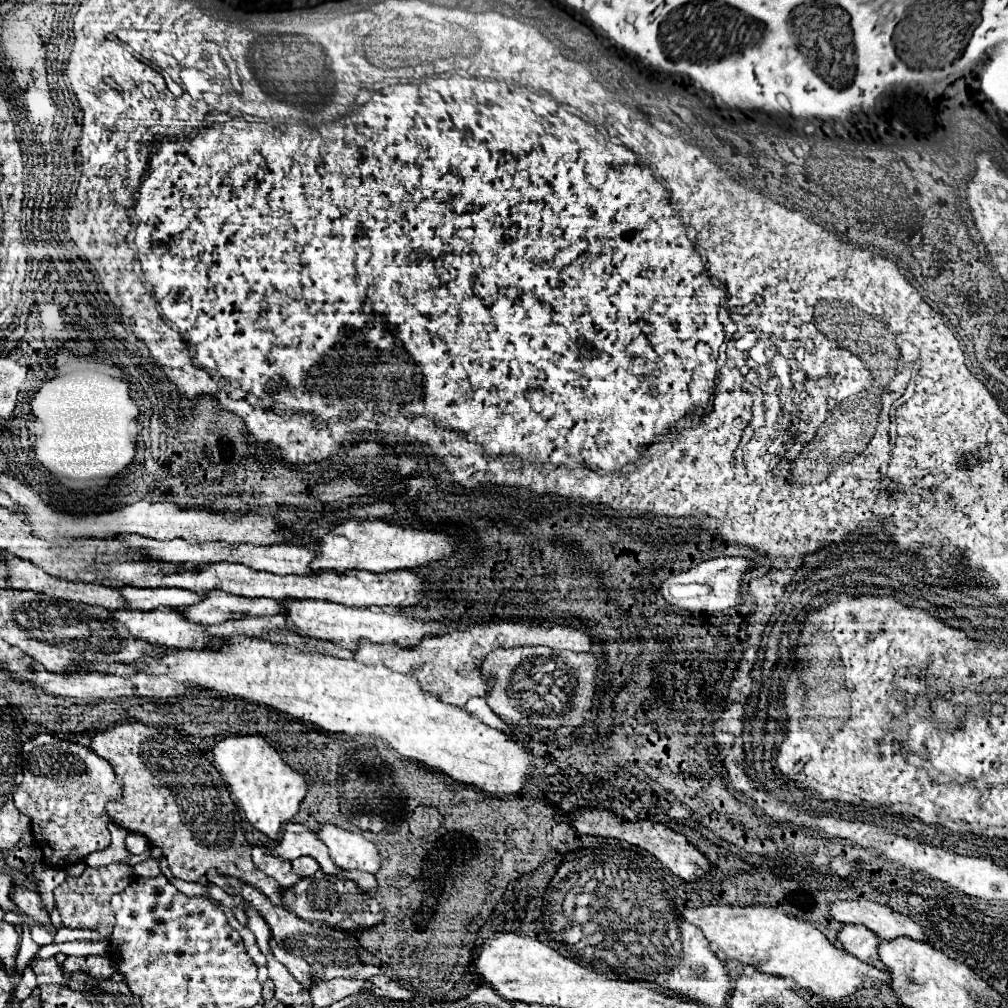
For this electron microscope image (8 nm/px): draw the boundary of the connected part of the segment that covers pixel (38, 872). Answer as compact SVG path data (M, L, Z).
M37 864L35 872L33 872L33 878L35 878L37 886L39 886L39 892L41 892L45 908L51 912L53 906L55 906L53 888L67 878L65 870L63 868L51 868L51 866L45 866L45 864Z

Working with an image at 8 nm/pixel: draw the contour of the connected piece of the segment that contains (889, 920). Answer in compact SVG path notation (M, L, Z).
M855 900L855 902L833 902L831 916L843 924L863 924L873 930L883 940L893 938L913 938L917 942L927 942L927 934L923 928L905 914L899 914L887 906L869 902L869 900Z

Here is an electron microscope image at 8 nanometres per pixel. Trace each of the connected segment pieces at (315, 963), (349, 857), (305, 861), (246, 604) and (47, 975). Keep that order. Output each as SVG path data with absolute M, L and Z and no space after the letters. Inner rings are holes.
M209 872L209 874L207 874L207 880L215 882L215 884L221 886L223 890L227 890L229 894L237 894L237 896L245 898L249 904L253 904L253 906L261 912L261 916L265 918L265 922L269 924L275 942L277 942L281 948L285 948L285 952L289 952L289 954L293 954L293 956L305 958L305 960L313 966L313 974L315 974L317 980L327 982L327 980L337 978L337 976L347 976L347 978L351 978L351 976L353 976L353 974L351 974L353 968L355 968L355 966L363 966L363 964L359 962L359 952L357 952L357 948L349 944L349 940L347 940L347 936L345 936L343 930L331 930L331 932L329 932L327 928L313 926L313 924L305 922L303 918L299 918L297 914L285 910L283 906L275 906L269 898L265 898L265 894L261 894L257 888L245 884L243 880L237 880L237 878L231 878L231 876L221 876L221 874L217 874L217 872Z
M323 824L315 834L329 848L331 860L343 870L363 870L371 874L379 870L379 854L361 834L333 824Z
M299 856L299 858L295 858L295 860L291 862L291 866L293 866L293 872L295 872L297 876L301 876L301 878L313 876L313 874L319 870L319 864L317 864L311 856Z
M211 590L201 602L183 608L183 616L189 622L197 622L197 624L223 624L225 620L231 618L273 616L277 612L281 612L281 602L277 600L243 598L221 590Z
M55 957L31 960L31 966L33 966L38 986L61 983L61 965L57 963Z

